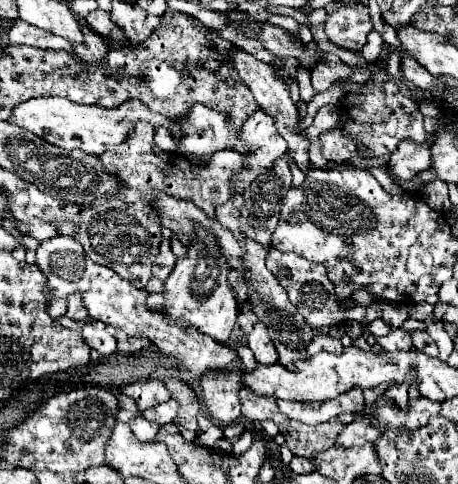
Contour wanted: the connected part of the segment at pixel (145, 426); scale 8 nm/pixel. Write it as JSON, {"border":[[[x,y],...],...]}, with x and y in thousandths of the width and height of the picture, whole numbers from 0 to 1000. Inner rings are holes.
{"border":[[[303,860],[284,870],[284,884],[288,884],[297,909],[306,909],[306,913],[336,913],[349,880]]]}

